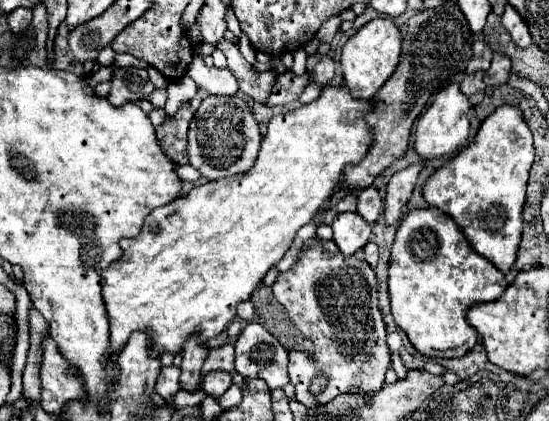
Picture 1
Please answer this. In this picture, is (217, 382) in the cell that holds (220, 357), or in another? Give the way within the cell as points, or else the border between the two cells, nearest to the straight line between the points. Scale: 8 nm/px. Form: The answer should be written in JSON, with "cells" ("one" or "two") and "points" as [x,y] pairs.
{"cells":"two","points":[[202,389],[202,379],[204,379],[204,375],[206,375],[206,373],[210,373],[210,371],[231,373]]}

